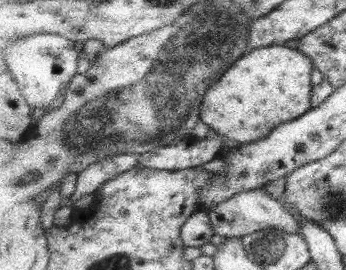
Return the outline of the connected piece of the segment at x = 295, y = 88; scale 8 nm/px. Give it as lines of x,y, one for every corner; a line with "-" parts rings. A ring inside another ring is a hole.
286,46
254,48
225,75
225,79
219,85
215,85
211,91
207,92
203,104
202,121
212,127
215,135
238,146
265,140
281,124
299,119
314,108
313,71
315,67
313,58
297,48

